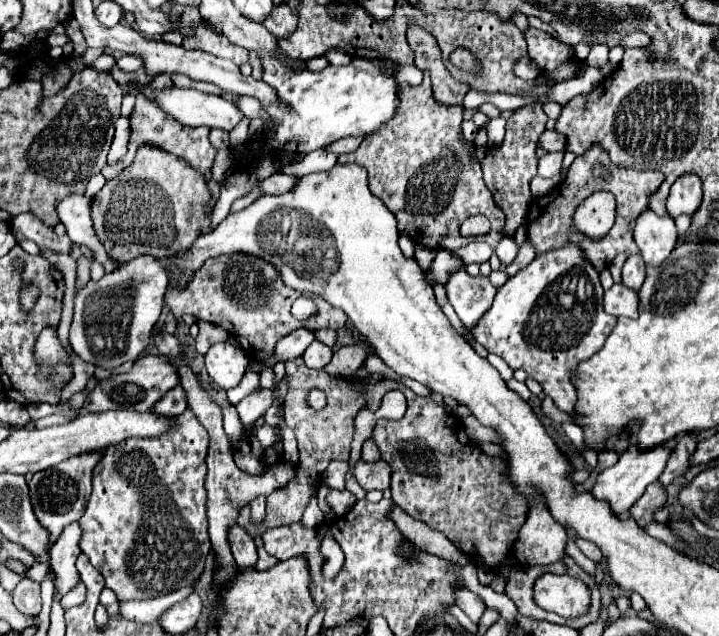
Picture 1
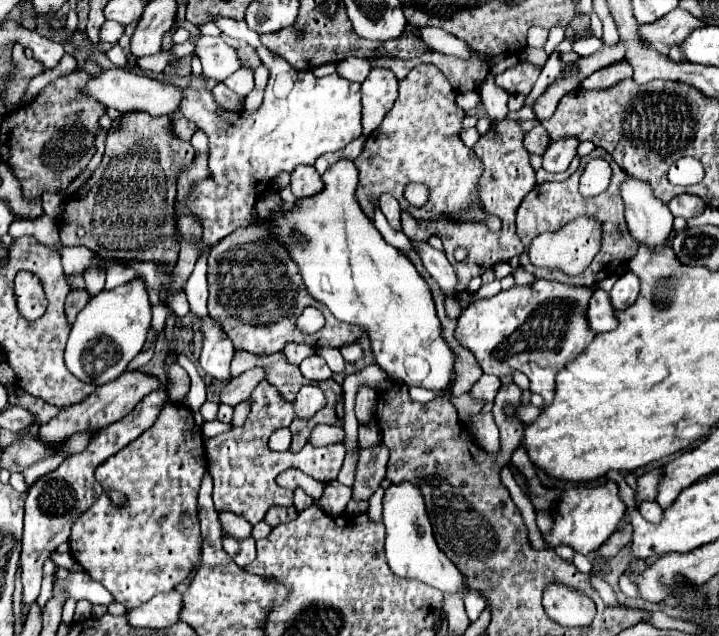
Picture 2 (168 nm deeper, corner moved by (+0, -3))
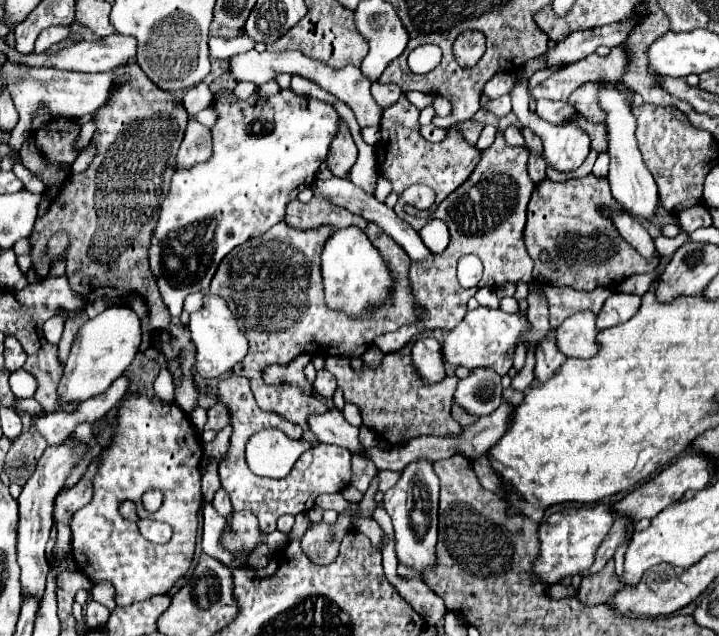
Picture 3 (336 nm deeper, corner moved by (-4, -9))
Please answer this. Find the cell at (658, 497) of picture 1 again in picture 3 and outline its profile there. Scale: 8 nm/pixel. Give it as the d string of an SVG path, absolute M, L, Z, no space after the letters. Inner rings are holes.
M609 560L601 572L589 574L581 580L577 598L585 604L601 604L601 602L609 600L609 594L617 594L617 590L621 590L621 586L623 584L619 582L619 578L615 574L613 560Z

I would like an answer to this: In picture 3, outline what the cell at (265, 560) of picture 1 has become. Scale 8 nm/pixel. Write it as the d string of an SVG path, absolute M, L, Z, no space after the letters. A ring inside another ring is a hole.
M205 504L203 510L203 520L205 520L205 528L203 528L203 552L205 554L213 554L213 558L225 562L233 562L233 558L229 558L229 554L225 554L225 550L221 550L221 530L225 530L225 518L221 518L211 504Z

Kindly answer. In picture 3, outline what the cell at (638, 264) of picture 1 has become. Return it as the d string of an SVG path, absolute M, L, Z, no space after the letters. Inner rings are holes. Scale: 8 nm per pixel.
M615 292L607 298L605 306L597 314L597 328L605 330L617 324L627 322L641 306L641 298L637 294L629 292Z

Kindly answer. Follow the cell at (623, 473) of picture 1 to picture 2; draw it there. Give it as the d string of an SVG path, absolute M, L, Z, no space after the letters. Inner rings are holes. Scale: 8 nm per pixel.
M611 480L599 486L583 484L565 490L553 510L553 528L549 534L543 534L547 546L555 548L559 544L565 544L583 556L595 552L615 532L619 520L625 514L625 504L621 502L617 492L619 488Z

